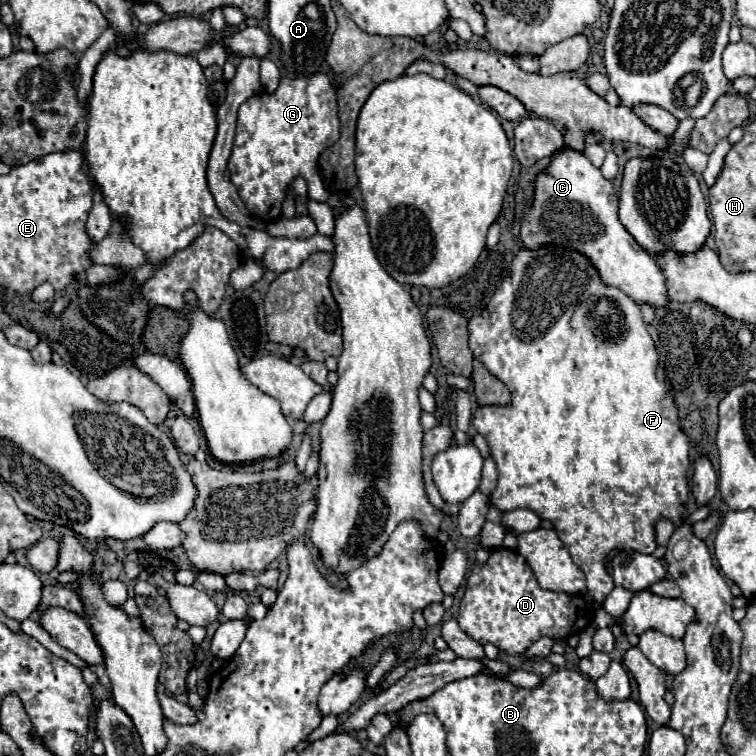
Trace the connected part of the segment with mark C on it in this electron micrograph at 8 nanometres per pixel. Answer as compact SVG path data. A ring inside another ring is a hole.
M564 147L558 153L554 153L550 163L534 177L532 185L534 185L534 195L530 203L524 205L524 217L520 219L520 241L526 249L536 251L546 245L556 245L562 249L578 251L594 265L604 285L618 287L638 303L650 303L658 307L664 307L668 303L666 281L664 281L664 275L660 273L660 267L656 265L656 259L648 251L644 251L634 241L634 237L626 231L626 227L620 223L618 197L614 193L612 183L604 179L600 169L596 169L580 151Z

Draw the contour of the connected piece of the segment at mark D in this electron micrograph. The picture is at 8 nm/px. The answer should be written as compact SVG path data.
M498 547L490 551L488 563L474 563L460 603L458 625L478 643L494 643L500 651L514 655L526 651L544 635L568 637L568 633L584 629L590 623L590 607L582 601L572 603L576 599L580 597L540 589L524 557L518 551Z

